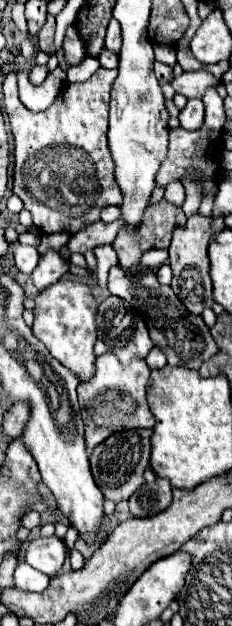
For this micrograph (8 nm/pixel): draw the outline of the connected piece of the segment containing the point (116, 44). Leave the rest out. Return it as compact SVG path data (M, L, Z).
M114 18L110 20L107 26L105 48L113 50L113 52L119 52L119 48L121 48L121 26Z

